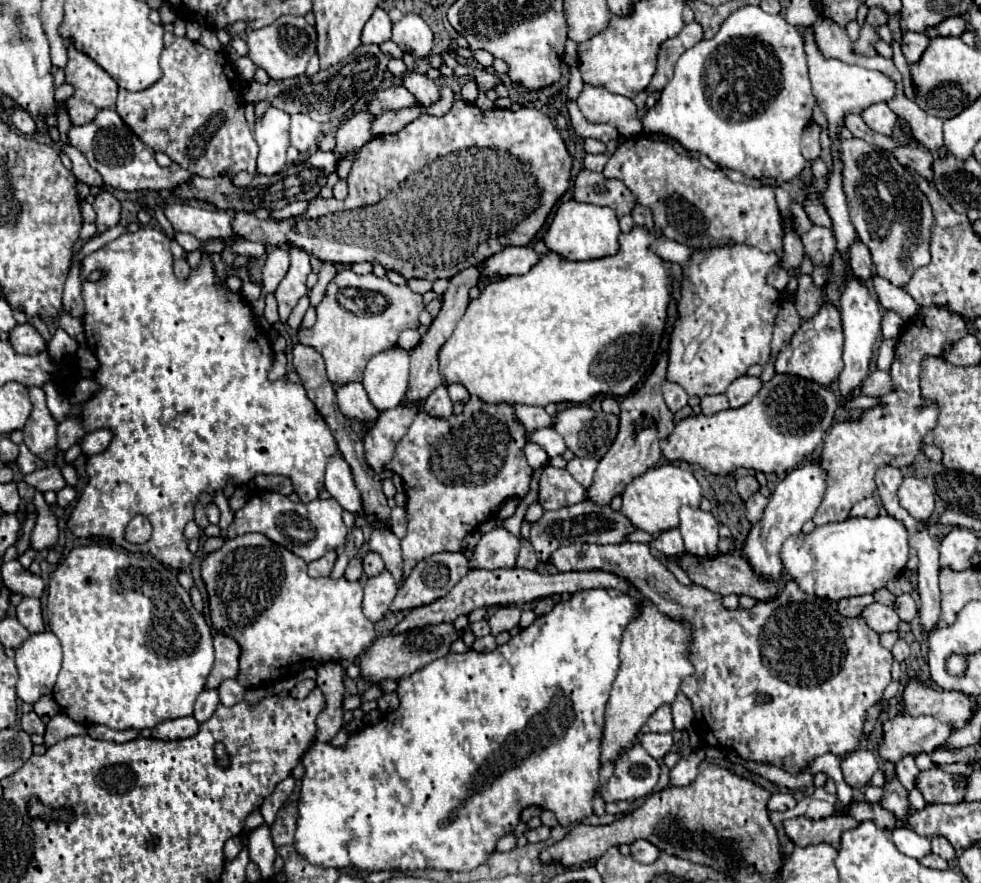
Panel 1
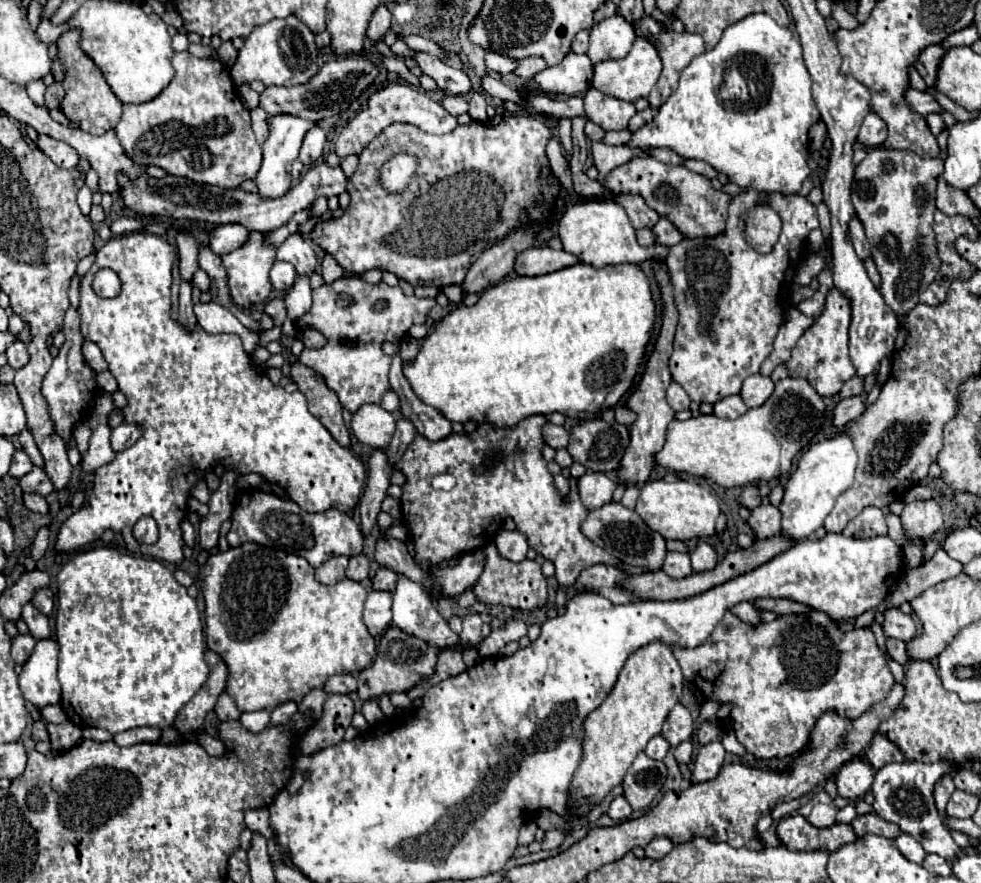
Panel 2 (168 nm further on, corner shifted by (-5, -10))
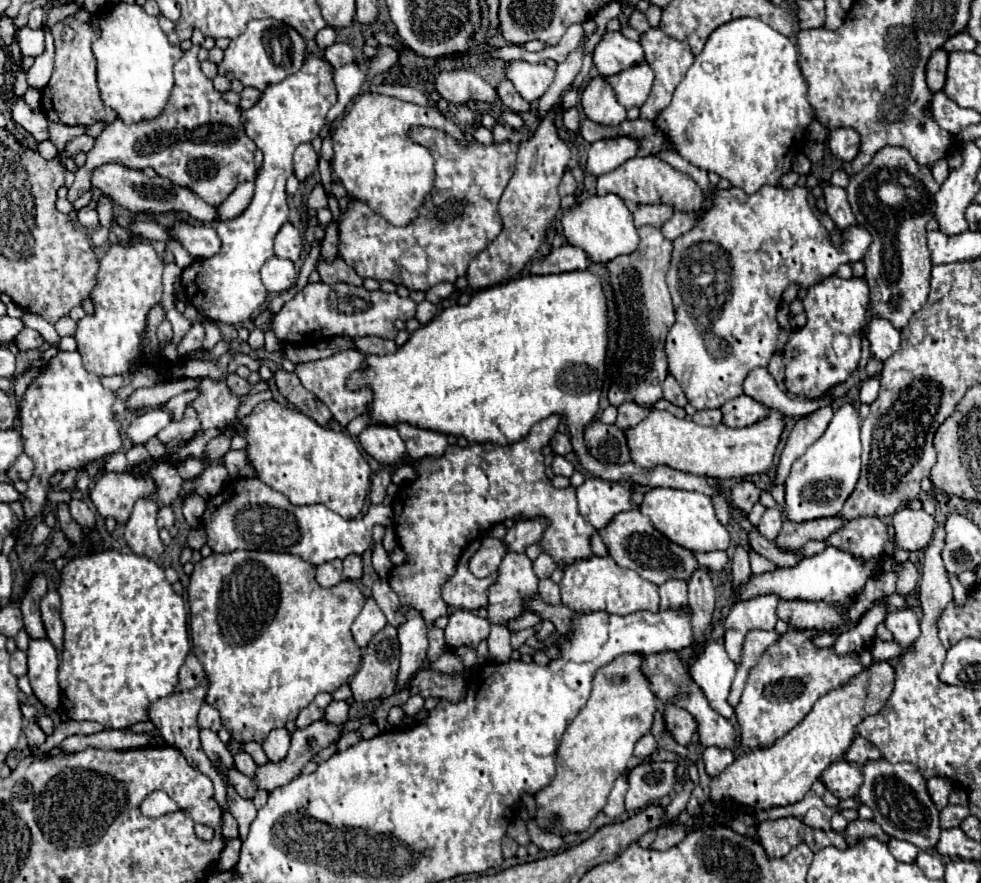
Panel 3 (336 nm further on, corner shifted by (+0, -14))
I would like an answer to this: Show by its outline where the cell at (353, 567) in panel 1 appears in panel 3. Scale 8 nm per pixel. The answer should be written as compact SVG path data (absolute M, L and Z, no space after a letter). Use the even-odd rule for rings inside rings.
M350 554L346 560L344 560L344 570L342 570L344 578L348 580L358 580L362 578L362 558L356 556L356 554Z

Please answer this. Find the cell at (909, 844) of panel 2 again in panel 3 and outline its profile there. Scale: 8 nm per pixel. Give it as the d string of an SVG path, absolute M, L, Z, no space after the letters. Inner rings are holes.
M890 838L888 842L888 848L892 852L892 856L900 862L916 862L916 856L918 856L918 848L910 842L904 842L904 840L898 840L898 838Z

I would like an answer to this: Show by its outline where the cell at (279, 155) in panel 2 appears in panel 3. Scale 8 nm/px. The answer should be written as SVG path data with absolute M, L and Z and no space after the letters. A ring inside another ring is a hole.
M306 56L304 66L286 80L268 86L256 106L242 112L246 134L264 154L264 162L254 180L254 198L250 206L234 220L216 222L222 238L222 250L206 260L196 260L182 272L182 284L192 306L208 320L240 324L248 320L266 302L266 288L260 280L260 268L274 256L274 238L288 222L286 178L292 170L292 154L302 142L312 142L324 128L326 112L336 104L336 86L328 62L318 56Z

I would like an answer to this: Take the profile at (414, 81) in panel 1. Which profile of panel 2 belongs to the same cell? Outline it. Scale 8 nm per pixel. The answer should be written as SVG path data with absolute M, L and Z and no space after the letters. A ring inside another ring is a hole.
M445 96L445 100L441 104L453 116L461 116L461 114L469 112L469 102L465 96Z

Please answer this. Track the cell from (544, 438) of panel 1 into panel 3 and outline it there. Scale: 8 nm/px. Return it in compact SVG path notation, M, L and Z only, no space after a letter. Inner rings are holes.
M554 456L552 470L554 470L554 474L562 474L562 476L568 476L570 478L572 472L574 472L574 466L564 456Z

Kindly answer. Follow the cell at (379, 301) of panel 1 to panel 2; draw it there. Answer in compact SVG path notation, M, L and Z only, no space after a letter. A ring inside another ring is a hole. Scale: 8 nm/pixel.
M359 276L339 278L331 284L323 284L313 290L313 306L309 308L309 312L305 312L301 318L297 318L295 324L301 330L305 330L305 328L319 330L329 342L327 342L327 346L319 348L319 350L303 350L299 356L299 362L309 366L311 370L315 370L319 376L323 376L325 384L339 396L341 406L345 410L349 410L351 414L355 414L363 404L379 404L383 394L391 388L389 380L387 380L391 358L385 356L385 352L381 350L381 344L385 340L393 342L393 344L401 342L401 338L405 338L407 330L411 328L411 324L425 322L425 318L433 306L435 306L433 298L423 300L423 298L415 298L415 296L405 296L401 292L401 288L391 288L385 282L367 284Z

